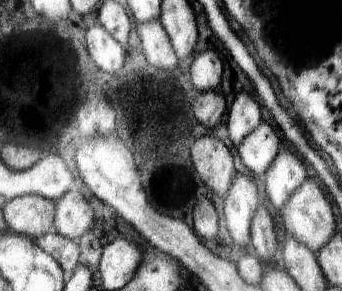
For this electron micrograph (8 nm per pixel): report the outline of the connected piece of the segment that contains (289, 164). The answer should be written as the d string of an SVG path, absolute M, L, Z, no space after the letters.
M280 150L264 173L266 195L272 205L280 211L294 190L306 179L306 167L303 160L288 150Z

